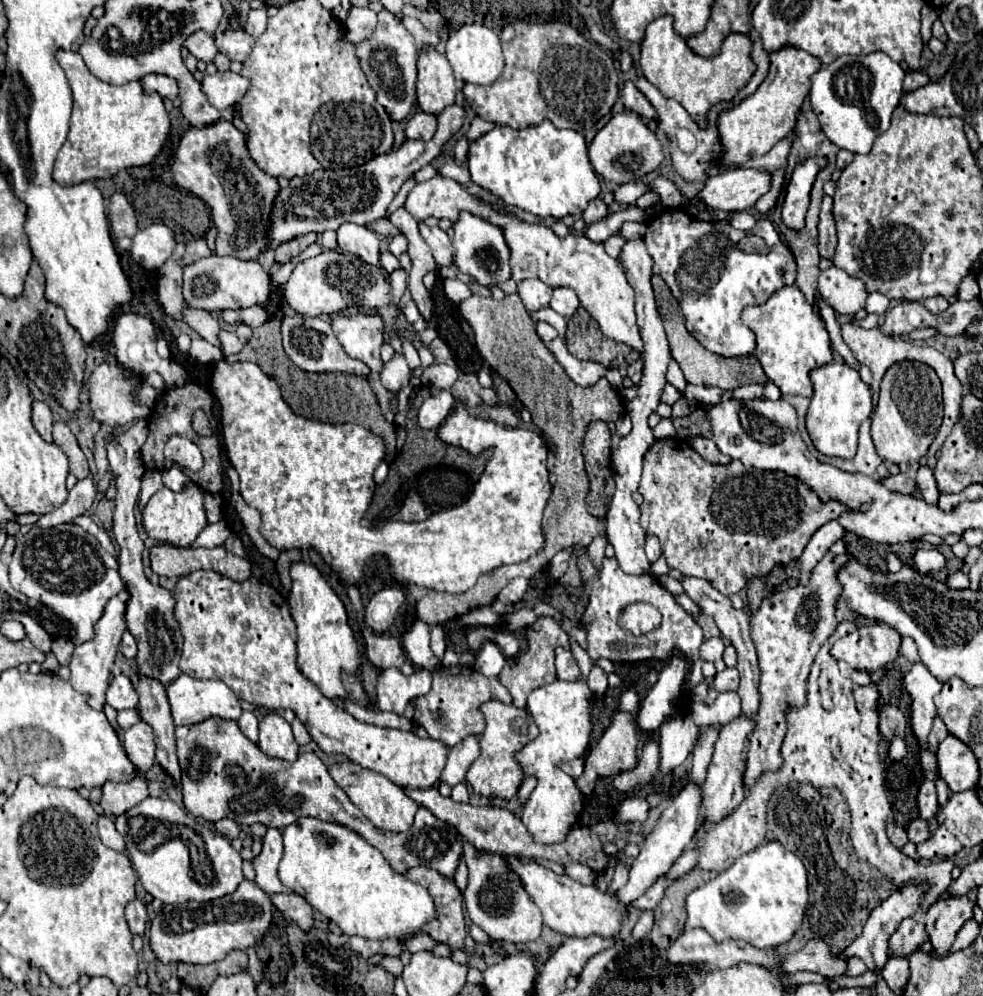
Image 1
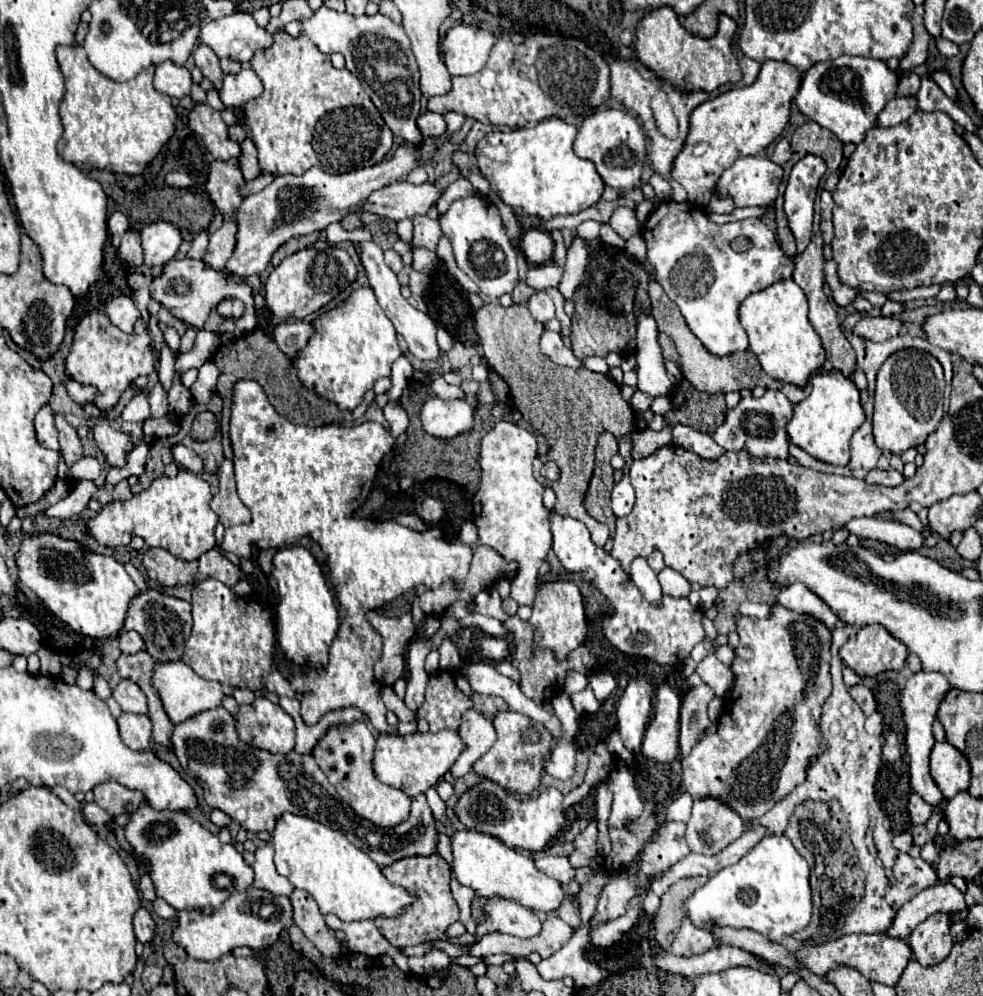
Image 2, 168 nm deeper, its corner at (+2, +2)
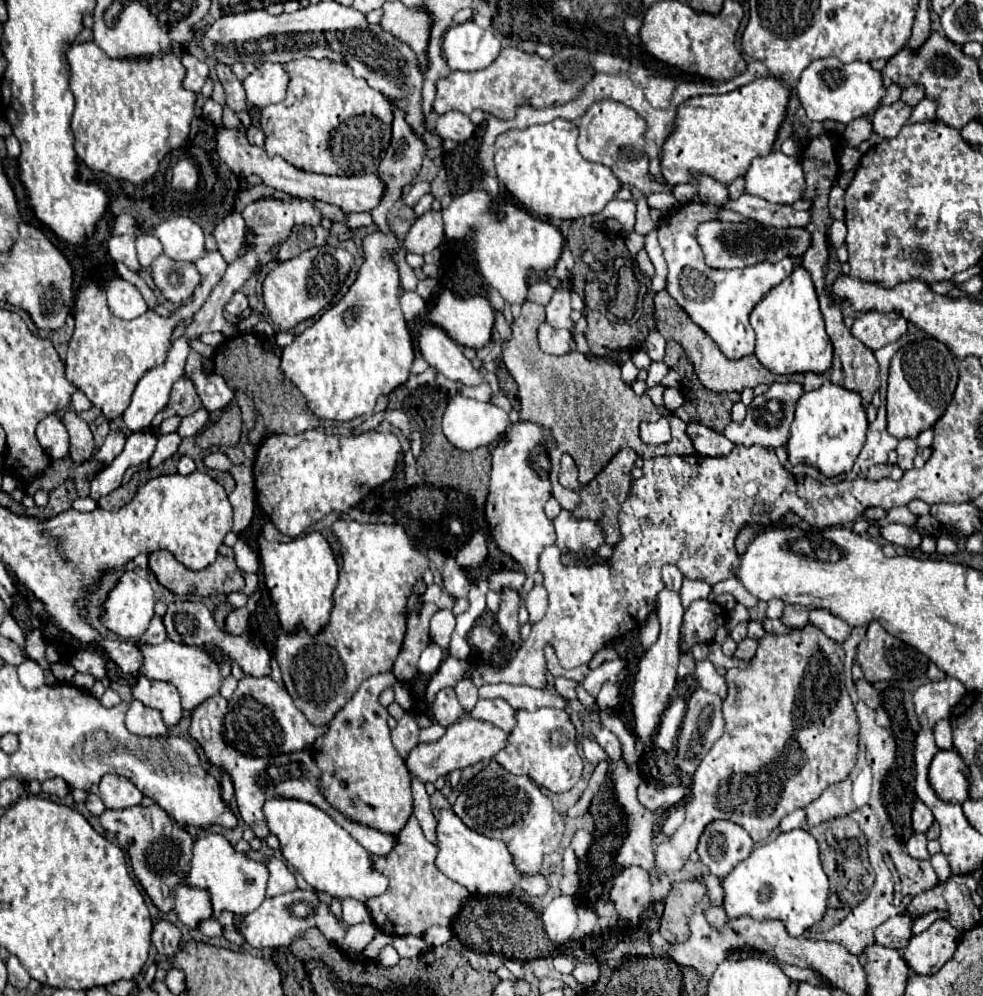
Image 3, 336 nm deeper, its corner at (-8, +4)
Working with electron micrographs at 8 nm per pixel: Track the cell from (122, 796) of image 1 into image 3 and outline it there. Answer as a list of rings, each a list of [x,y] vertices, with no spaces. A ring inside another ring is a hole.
[[[104,775],[100,781],[100,797],[106,809],[126,809],[142,803],[142,793],[124,777]]]

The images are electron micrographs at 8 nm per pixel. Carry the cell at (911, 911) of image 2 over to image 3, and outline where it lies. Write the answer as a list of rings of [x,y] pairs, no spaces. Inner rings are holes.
[[[900,913],[892,919],[888,919],[886,923],[882,923],[876,929],[876,943],[884,945],[884,947],[892,947],[892,949],[904,949],[912,937],[912,925],[916,919],[912,919],[912,915],[908,913]]]

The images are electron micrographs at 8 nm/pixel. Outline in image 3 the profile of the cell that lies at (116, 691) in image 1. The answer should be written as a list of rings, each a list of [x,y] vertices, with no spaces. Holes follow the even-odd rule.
[[[144,675],[138,677],[136,685],[132,687],[134,699],[144,703],[146,707],[158,709],[162,713],[162,719],[168,727],[176,725],[182,719],[182,707],[180,707],[180,695],[174,685],[164,681],[152,681],[144,679]]]

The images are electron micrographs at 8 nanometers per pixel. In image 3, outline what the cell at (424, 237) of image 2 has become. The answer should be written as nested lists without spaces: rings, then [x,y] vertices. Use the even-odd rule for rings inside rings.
[[[430,209],[424,213],[410,229],[410,233],[404,239],[404,247],[412,253],[424,255],[428,251],[434,251],[444,239],[444,223],[440,211]]]

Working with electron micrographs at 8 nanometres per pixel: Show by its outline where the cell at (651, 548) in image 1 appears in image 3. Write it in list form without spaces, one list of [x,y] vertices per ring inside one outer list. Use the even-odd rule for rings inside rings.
[[[664,565],[664,567],[662,567],[662,579],[664,579],[664,585],[666,585],[668,589],[680,591],[680,585],[682,585],[684,575],[678,571],[676,565]]]

